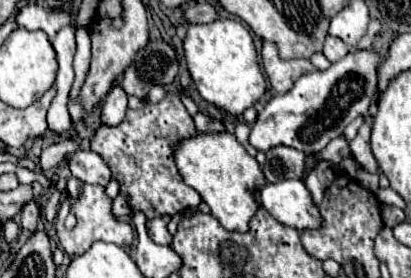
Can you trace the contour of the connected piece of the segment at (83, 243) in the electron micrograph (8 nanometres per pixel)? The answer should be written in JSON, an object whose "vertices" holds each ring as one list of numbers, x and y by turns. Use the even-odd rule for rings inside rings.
{"vertices":[[84,183,78,197,72,197,70,193,66,193,66,199,62,201,62,205,58,209,58,217,56,217,54,225,56,225,56,233,58,233,58,241,60,241,62,249,72,257,86,253,94,241,110,241,110,243,116,243,120,247,128,247,134,241,132,225,122,223,114,217,112,199,106,195,106,189,102,185,86,185],[68,213,72,213,76,217,76,227,70,231,64,227]]}

